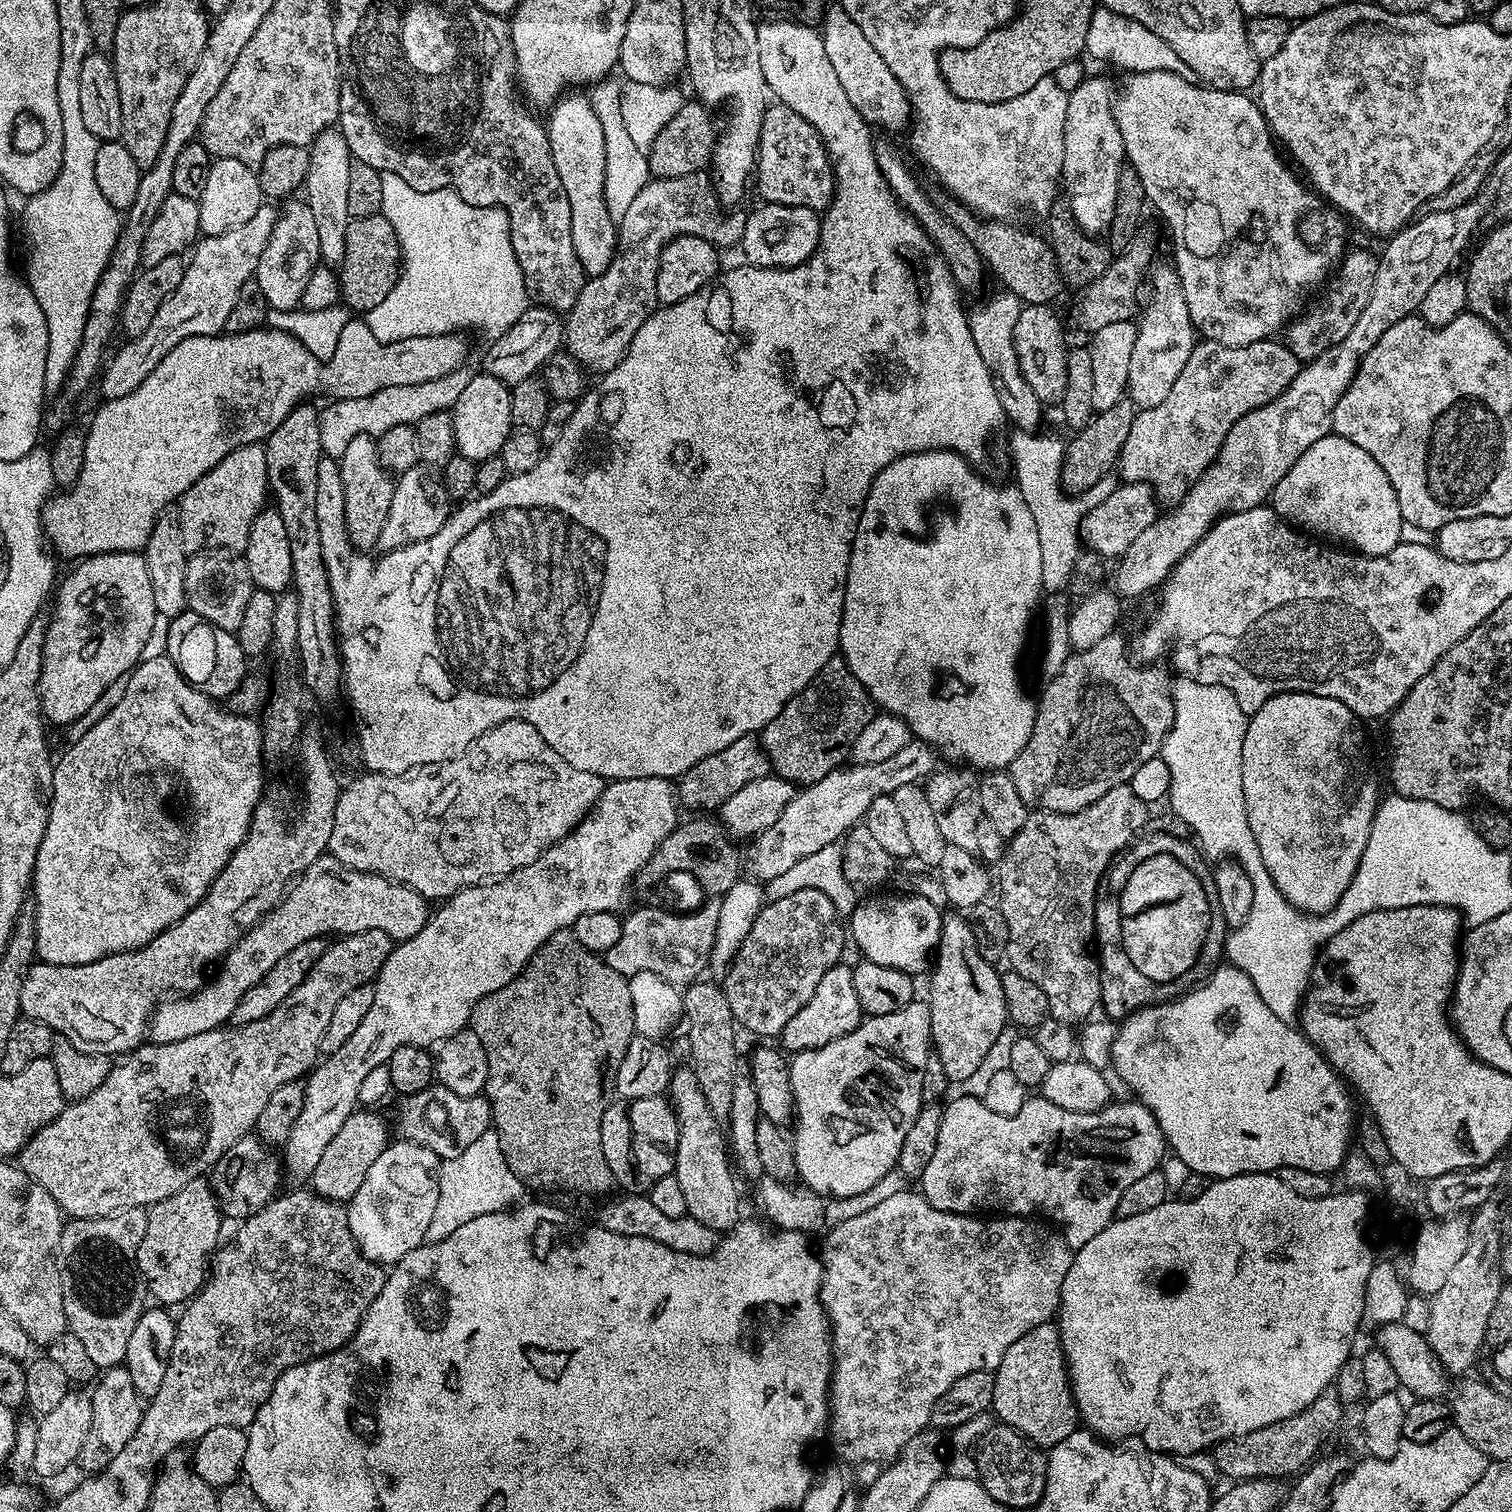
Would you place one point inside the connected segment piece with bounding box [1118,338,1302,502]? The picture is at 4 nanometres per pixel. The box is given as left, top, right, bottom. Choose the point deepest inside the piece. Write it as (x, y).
(1170, 445)

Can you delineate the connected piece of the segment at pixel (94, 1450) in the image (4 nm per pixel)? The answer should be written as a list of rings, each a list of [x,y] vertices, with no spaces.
[[[123,1366],[106,1368],[99,1373],[94,1389],[90,1392],[93,1406],[93,1418],[90,1421],[89,1434],[82,1442],[79,1466],[85,1468],[85,1473],[99,1474],[114,1462],[114,1458],[126,1447],[126,1442],[134,1438],[134,1430],[144,1417],[145,1401],[138,1394],[134,1381],[130,1378],[130,1370]]]

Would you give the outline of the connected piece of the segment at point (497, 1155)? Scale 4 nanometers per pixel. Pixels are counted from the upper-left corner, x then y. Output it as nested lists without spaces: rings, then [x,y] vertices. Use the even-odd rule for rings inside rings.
[[[495,1130],[482,1134],[482,1138],[466,1146],[460,1156],[443,1161],[439,1165],[436,1181],[438,1206],[434,1206],[434,1218],[430,1218],[430,1227],[426,1230],[429,1244],[442,1242],[442,1238],[454,1234],[458,1226],[466,1226],[466,1222],[482,1218],[482,1214],[505,1211],[521,1199],[522,1181],[510,1170],[510,1166],[506,1166],[506,1158]]]

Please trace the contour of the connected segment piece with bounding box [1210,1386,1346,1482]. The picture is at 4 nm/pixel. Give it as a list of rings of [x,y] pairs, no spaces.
[[[1335,1387],[1322,1390],[1318,1398],[1306,1410],[1294,1414],[1290,1418],[1282,1418],[1282,1422],[1274,1422],[1270,1426],[1262,1426],[1262,1430],[1250,1430],[1250,1434],[1235,1436],[1229,1440],[1218,1442],[1210,1452],[1212,1461],[1216,1463],[1216,1471],[1222,1477],[1229,1476],[1229,1481],[1239,1482],[1241,1480],[1267,1480],[1269,1478],[1295,1477],[1304,1471],[1313,1460],[1321,1455],[1324,1443],[1336,1432],[1340,1419],[1344,1416],[1346,1405],[1340,1400]]]

